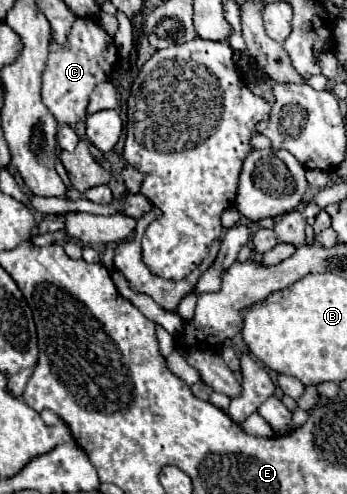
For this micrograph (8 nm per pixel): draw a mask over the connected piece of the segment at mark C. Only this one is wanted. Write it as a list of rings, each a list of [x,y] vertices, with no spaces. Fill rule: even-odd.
[[[76,18],[64,44],[50,40],[50,54],[42,76],[42,100],[60,124],[76,124],[86,116],[88,96],[96,84],[110,80],[118,64],[114,36],[102,30],[94,18]]]

